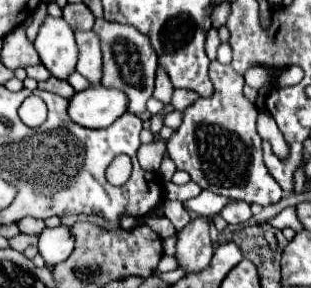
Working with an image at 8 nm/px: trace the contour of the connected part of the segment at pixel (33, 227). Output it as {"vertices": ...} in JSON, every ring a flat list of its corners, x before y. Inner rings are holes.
{"vertices":[[25,216,17,222,17,228,21,234,41,234,43,228,45,228,45,220,41,218,31,218,31,216]]}

